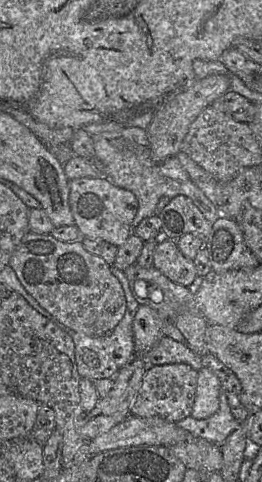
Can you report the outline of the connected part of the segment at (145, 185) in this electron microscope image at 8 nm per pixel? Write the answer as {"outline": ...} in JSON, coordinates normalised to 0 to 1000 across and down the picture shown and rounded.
{"outline":[[[435,249],[336,257],[313,268],[351,286],[363,322],[393,340],[401,367],[424,382],[500,396],[523,411],[527,436],[504,459],[504,479],[546,454],[592,444],[618,409],[656,413],[698,405],[756,429],[805,465],[832,454],[832,436],[817,423],[737,380],[672,326],[649,326],[615,338],[584,334],[557,270],[481,263]]]}

